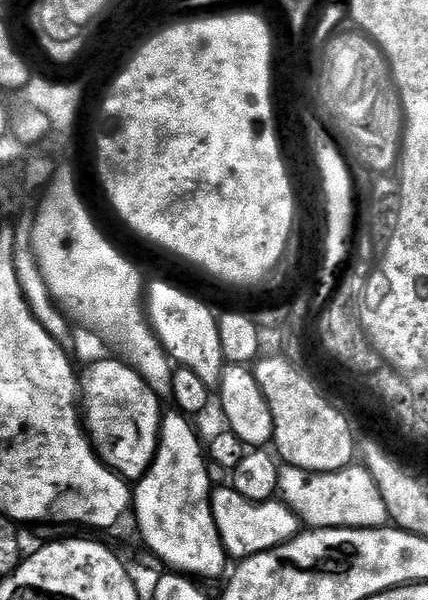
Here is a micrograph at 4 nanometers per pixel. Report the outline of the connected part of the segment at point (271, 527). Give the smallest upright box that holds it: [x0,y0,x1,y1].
[212,486,302,561]

